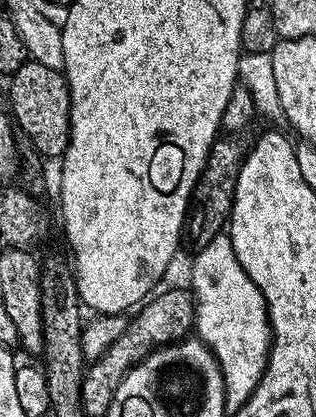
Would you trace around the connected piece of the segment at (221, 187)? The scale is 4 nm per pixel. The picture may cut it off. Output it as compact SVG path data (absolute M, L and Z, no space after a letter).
M224 134L217 137L210 148L209 158L193 188L183 231L183 241L192 244L193 251L203 249L212 242L212 238L221 235L229 221L231 206L234 204L236 182L250 149L249 141L246 142L245 138L246 136L242 134Z

